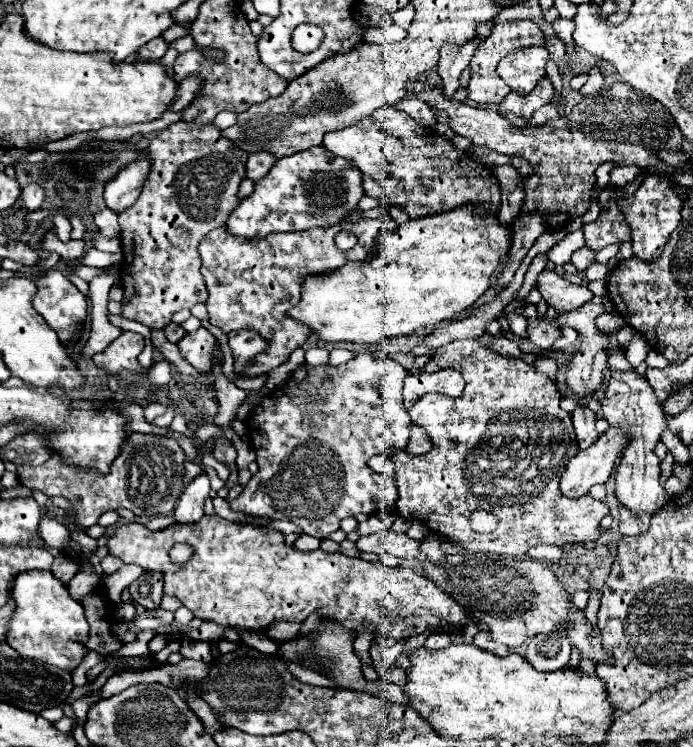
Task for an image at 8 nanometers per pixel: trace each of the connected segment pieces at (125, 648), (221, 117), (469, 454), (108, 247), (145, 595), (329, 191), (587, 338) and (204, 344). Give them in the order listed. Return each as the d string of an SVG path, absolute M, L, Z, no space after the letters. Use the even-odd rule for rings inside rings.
M157 629L140 630L135 641L122 645L120 650L117 650L110 656L112 658L120 658L149 655L151 652L148 643L158 634L159 631Z
M222 111L214 119L214 124L223 131L236 123L237 116L236 113Z
M454 340L442 348L438 348L434 352L434 362L440 366L440 368L456 368L462 372L464 380L466 380L466 388L462 392L462 396L458 398L452 398L439 393L427 393L412 406L412 410L408 412L410 418L412 418L412 424L424 428L424 432L428 434L428 438L432 440L432 450L424 456L418 456L418 458L412 458L408 456L406 452L398 452L398 456L392 458L394 466L396 466L396 486L398 486L398 500L394 504L394 510L406 518L406 520L420 520L430 532L436 532L440 536L446 536L448 542L452 544L458 544L462 548L468 548L468 550L474 550L474 552L494 552L494 554L500 554L504 558L514 558L514 560L520 560L524 558L524 554L528 552L528 548L532 546L538 546L538 544L552 544L552 546L564 546L564 544L582 544L584 548L594 548L596 546L596 540L600 538L600 530L598 530L598 524L600 520L608 514L608 506L606 502L600 502L600 500L594 500L590 495L582 496L578 499L564 498L560 492L558 492L558 480L562 476L562 472L566 470L566 464L568 460L578 452L578 442L576 442L576 434L574 434L574 426L572 426L572 418L568 412L564 412L560 408L560 392L556 388L556 384L552 380L548 380L542 372L536 370L534 364L528 364L524 362L522 358L504 358L504 356L498 356L494 350L490 348L482 348L476 340ZM494 456L514 456L516 460L516 466L514 468L508 468L508 470L502 470L502 472L496 472L494 474ZM476 510L486 510L490 514L498 514L498 516L504 516L504 518L498 518L498 526L488 532L488 534L482 534L482 532L474 532L470 528L470 516L472 512Z
M94 230L91 238L94 248L105 252L121 252L122 243L120 238L108 238L101 235L99 230Z
M147 570L146 578L136 580L128 590L132 594L132 598L136 602L140 602L146 610L156 610L160 606L162 600L162 586L164 586L164 578L162 572L154 572L154 570Z
M314 146L278 160L270 172L254 184L254 192L244 198L226 220L234 236L268 236L272 232L300 232L316 226L342 224L364 196L362 172L352 160L334 156L324 146Z
M594 296L594 300L590 304L584 304L582 308L578 308L576 312L566 312L558 314L558 324L569 325L580 332L580 346L576 350L576 354L572 354L572 358L568 360L566 364L566 384L572 392L574 398L582 400L582 398L588 398L588 396L594 396L602 382L604 382L604 368L608 366L608 356L610 356L610 342L608 338L604 337L604 334L596 328L596 317L606 310L606 306L602 304L602 296Z
M198 328L192 334L186 334L182 340L179 340L177 346L182 356L200 373L212 372L216 358L213 357L215 353L214 336L206 330L206 328Z

